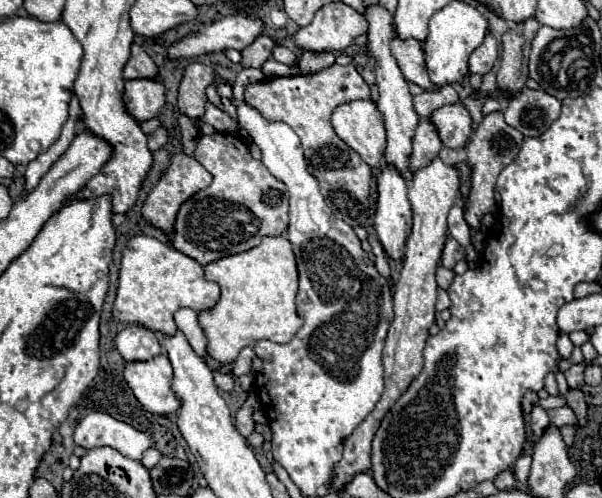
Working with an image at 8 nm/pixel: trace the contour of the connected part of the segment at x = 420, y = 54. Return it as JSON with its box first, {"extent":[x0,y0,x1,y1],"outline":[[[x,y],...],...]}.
{"extent":[390,31,436,89],"outline":[[[394,31],[394,37],[390,41],[390,51],[394,59],[398,61],[398,67],[408,83],[416,83],[422,89],[436,89],[436,85],[430,83],[426,67],[424,67],[424,51],[420,41],[416,39],[400,39]]]}

